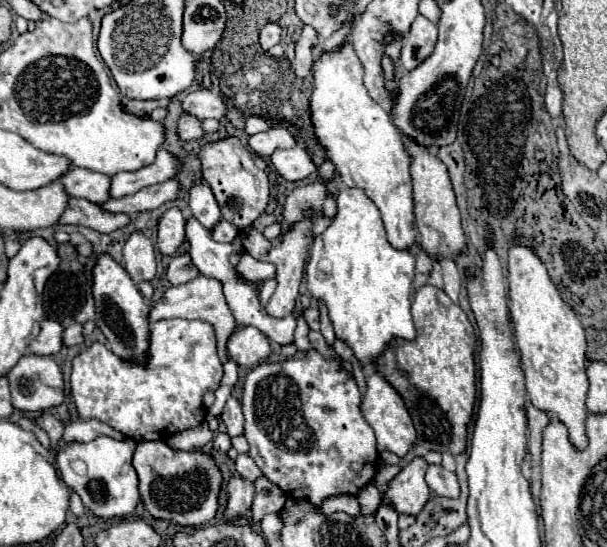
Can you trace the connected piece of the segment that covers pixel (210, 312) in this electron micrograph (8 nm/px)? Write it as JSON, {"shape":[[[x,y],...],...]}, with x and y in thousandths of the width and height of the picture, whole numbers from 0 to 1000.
{"shape":[[[328,503],[325,510],[315,510],[311,517],[292,521],[292,525],[278,525],[269,539],[269,547],[259,550],[259,558],[249,565],[245,572],[245,587],[255,590],[262,583],[285,583],[285,580],[298,580],[298,583],[338,583],[344,587],[354,605],[357,605],[357,638],[361,638],[361,656],[371,660],[371,631],[374,631],[374,616],[381,612],[384,598],[381,594],[381,569],[377,558],[371,554],[371,539],[364,532],[364,517],[357,517],[357,510],[344,510],[338,503]]]}

